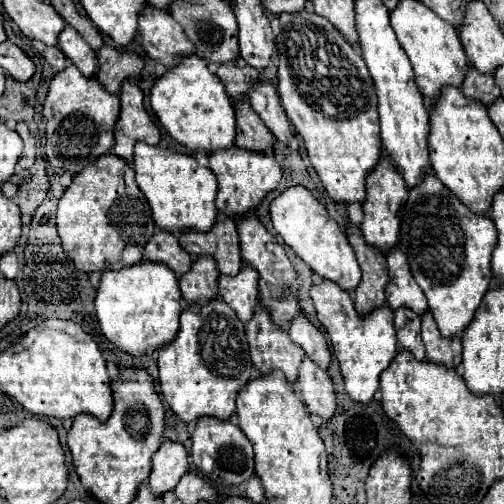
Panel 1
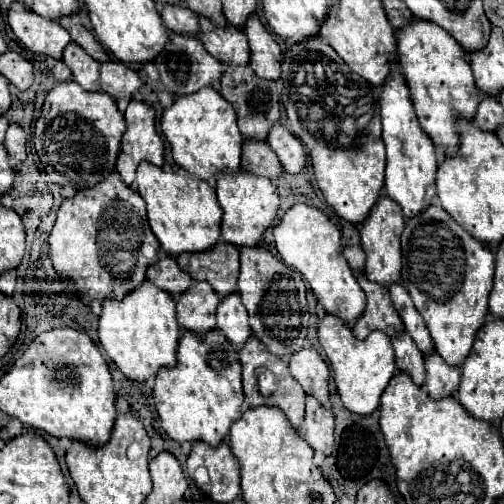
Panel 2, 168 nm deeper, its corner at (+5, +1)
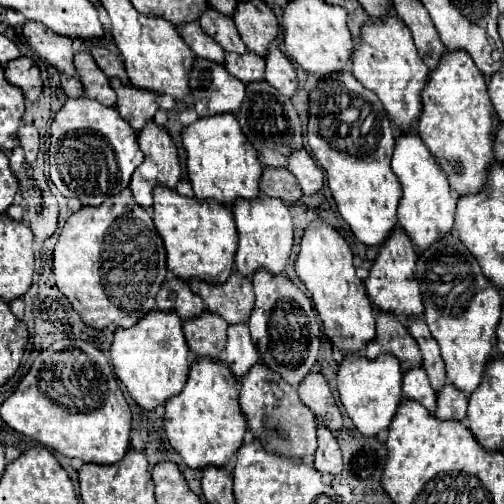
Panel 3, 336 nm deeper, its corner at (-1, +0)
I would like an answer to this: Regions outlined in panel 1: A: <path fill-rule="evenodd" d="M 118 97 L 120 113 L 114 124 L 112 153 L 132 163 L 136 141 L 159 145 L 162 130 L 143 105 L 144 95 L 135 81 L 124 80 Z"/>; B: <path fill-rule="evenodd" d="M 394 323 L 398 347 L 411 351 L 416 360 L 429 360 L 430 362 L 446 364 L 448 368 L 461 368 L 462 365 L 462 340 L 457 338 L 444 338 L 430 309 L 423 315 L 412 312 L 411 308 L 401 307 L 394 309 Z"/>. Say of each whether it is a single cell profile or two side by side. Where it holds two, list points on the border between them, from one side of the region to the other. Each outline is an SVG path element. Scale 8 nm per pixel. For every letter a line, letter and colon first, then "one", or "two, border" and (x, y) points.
A: one
B: two, border (420, 315), (419, 335), (425, 349), (426, 358)

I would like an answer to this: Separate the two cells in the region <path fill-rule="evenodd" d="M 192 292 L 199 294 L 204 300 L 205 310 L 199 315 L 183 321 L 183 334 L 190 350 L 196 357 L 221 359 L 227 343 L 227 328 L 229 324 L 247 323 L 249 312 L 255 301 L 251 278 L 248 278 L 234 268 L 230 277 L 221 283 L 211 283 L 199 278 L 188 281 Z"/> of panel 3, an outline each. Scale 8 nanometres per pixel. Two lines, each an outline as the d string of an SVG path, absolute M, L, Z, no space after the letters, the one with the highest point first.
M234 268L230 277L221 283L211 283L199 278L188 281L192 292L204 300L205 309L216 312L229 324L247 323L255 301L251 278Z
M208 309L183 321L183 334L186 338L186 343L188 343L190 350L196 354L196 357L221 359L227 343L227 328L228 322L220 315L217 315L216 312L209 312Z

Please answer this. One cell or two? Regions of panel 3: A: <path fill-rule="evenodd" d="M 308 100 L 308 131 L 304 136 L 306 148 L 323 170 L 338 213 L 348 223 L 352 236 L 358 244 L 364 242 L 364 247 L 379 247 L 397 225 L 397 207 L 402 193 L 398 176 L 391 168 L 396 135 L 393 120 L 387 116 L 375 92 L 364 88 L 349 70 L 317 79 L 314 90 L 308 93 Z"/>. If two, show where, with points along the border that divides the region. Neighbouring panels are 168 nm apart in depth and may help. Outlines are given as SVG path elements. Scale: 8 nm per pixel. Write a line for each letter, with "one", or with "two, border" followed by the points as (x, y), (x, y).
A: one

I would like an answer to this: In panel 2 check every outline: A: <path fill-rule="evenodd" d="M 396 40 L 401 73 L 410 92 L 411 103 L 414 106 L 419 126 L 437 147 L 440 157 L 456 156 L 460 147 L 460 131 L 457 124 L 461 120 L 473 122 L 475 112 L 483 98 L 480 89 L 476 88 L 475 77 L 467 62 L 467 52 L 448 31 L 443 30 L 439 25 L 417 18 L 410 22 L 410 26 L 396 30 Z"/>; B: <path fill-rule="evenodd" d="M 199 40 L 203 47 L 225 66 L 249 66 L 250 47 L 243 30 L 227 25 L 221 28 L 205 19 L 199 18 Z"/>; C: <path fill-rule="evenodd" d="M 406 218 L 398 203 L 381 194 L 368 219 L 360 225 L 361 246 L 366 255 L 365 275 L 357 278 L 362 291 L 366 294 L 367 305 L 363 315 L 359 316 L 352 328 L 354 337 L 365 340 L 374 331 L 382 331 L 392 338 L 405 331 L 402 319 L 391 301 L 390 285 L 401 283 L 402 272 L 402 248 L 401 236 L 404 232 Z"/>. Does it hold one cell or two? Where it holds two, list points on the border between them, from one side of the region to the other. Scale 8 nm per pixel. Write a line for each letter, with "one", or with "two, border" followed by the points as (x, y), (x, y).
A: one
B: one
C: two, border (364, 276), (376, 282), (388, 288)

